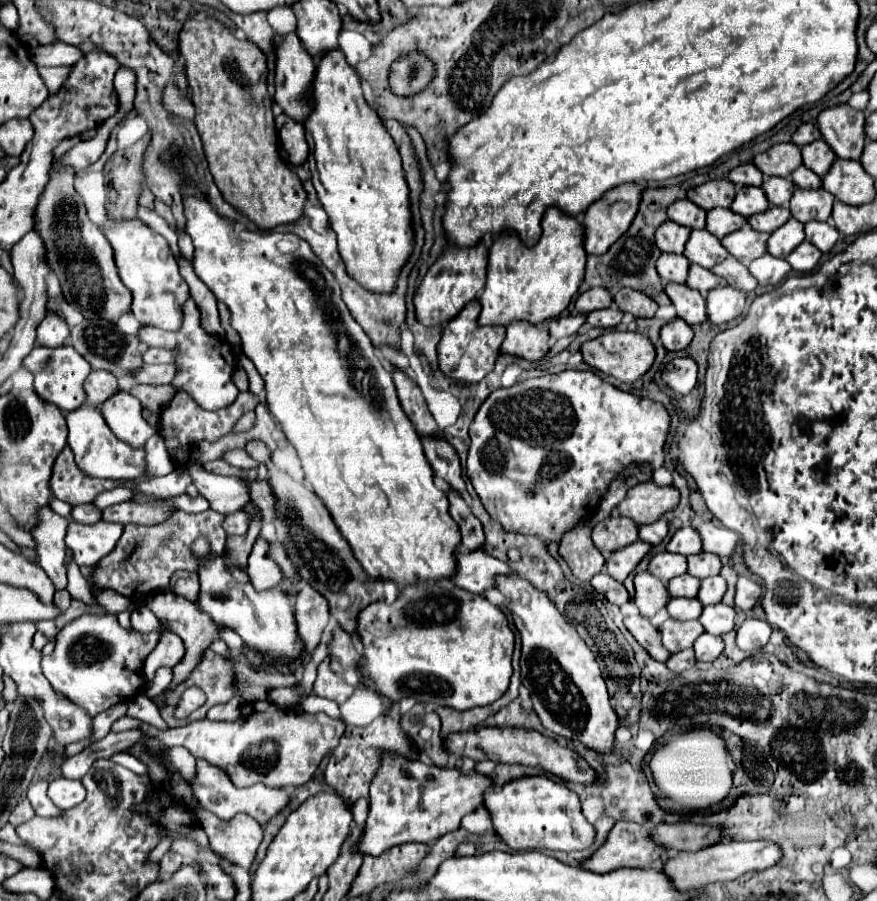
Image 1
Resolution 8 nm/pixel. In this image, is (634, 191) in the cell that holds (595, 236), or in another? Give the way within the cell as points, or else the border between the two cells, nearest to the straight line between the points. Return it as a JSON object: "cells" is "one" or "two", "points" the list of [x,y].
{"cells":"one","points":[[611,199]]}

